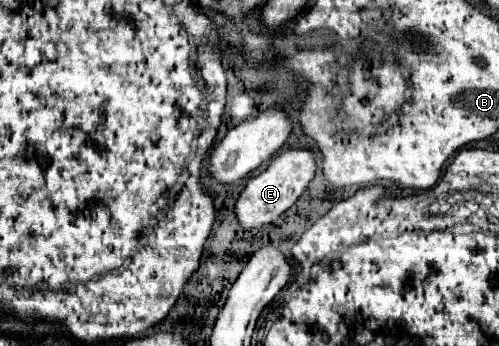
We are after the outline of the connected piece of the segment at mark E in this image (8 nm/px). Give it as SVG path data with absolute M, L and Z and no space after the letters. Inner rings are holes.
M287 150L281 156L277 156L265 172L251 178L245 186L245 190L235 200L235 216L239 220L239 226L243 230L255 230L261 226L267 226L275 222L285 210L289 210L297 198L303 194L305 186L315 176L315 158L309 150Z

